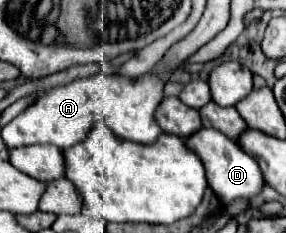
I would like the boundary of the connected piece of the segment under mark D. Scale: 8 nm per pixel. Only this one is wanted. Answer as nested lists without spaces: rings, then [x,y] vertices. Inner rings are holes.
[[[202,128],[194,132],[194,136],[188,136],[184,140],[186,148],[194,150],[194,154],[202,160],[206,168],[206,178],[208,186],[216,192],[216,196],[222,200],[222,204],[230,204],[236,198],[246,198],[250,200],[264,188],[264,178],[262,172],[252,156],[242,152],[242,148],[234,140],[226,140],[222,132],[216,132],[214,128]]]

